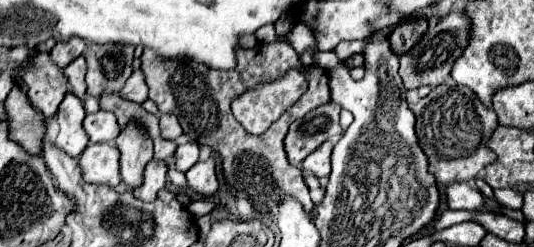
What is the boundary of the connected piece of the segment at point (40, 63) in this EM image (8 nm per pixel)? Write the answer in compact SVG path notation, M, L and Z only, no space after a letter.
M37 53L27 71L23 71L23 79L33 107L37 107L45 119L55 117L59 103L69 93L69 81L49 59L49 53Z

